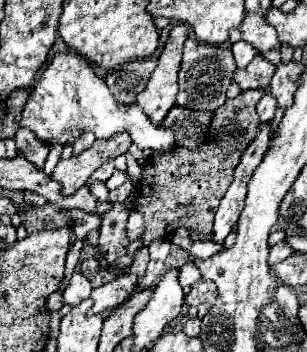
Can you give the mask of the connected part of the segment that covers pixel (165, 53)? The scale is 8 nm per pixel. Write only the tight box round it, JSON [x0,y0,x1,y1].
[136,24,188,124]

